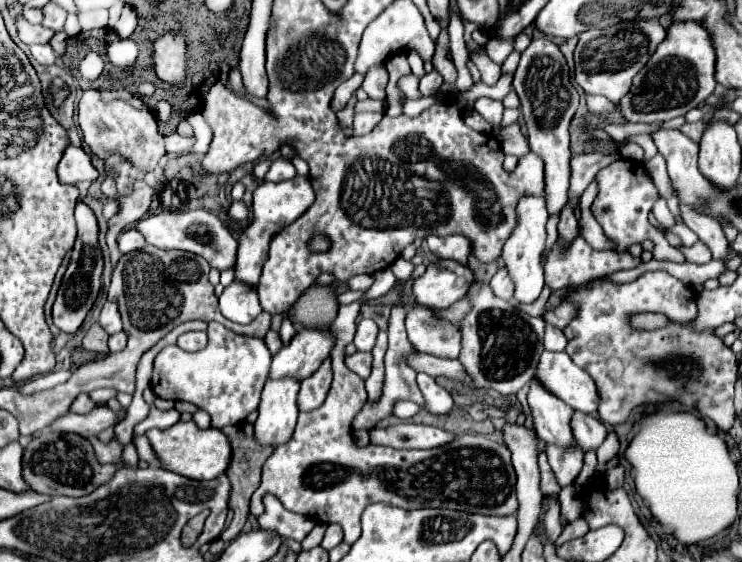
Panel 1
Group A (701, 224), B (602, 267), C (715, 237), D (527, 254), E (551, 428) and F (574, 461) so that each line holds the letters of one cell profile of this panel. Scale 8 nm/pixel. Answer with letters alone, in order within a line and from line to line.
A C
B
D
E
F

